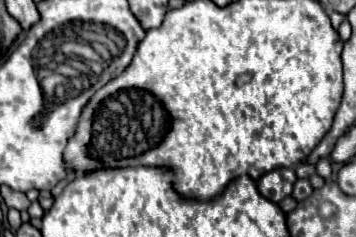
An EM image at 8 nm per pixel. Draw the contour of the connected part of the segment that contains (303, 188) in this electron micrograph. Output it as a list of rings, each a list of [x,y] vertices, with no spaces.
[[[298,180],[298,182],[294,184],[292,196],[294,196],[298,202],[300,202],[300,200],[306,200],[310,194],[312,194],[312,186],[310,186],[308,180]]]

